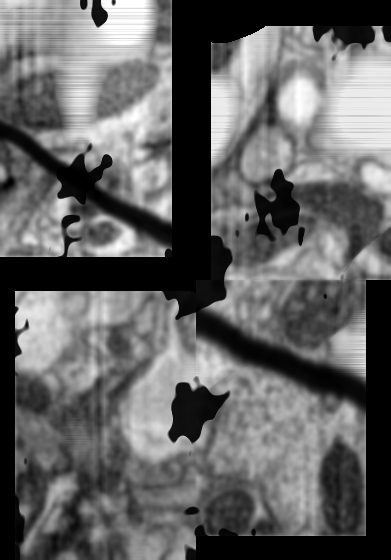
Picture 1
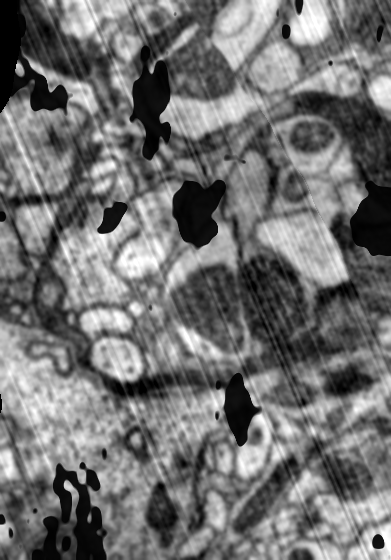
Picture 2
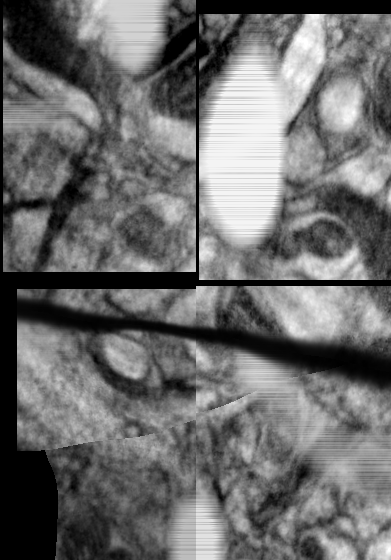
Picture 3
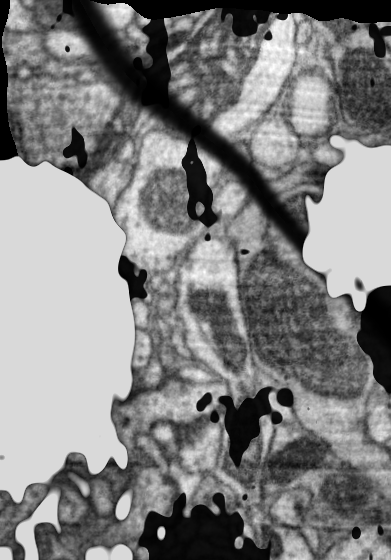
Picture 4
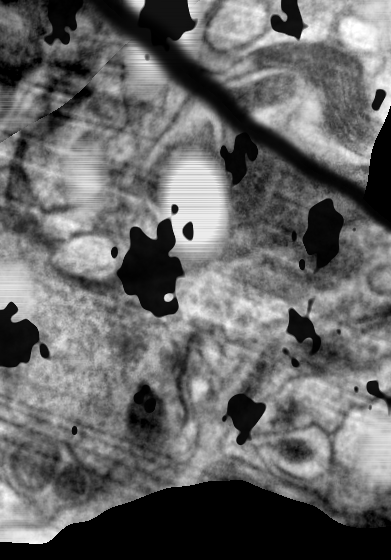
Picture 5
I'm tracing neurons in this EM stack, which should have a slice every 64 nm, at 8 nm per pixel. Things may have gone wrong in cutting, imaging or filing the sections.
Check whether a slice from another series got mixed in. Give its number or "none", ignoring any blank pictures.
none

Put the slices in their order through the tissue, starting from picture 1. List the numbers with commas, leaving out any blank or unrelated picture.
1, 5, 2, 3, 4

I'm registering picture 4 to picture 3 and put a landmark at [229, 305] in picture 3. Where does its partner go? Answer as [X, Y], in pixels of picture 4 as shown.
[252, 259]

